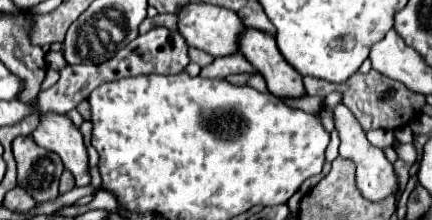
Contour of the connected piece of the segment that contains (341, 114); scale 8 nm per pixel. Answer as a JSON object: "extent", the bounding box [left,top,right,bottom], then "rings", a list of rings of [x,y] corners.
{"extent":[333,104,399,202],"rings":[[[337,104],[333,108],[333,124],[335,124],[335,130],[337,130],[339,138],[341,138],[339,156],[353,160],[355,166],[357,166],[357,188],[359,188],[359,192],[367,200],[373,200],[373,202],[383,200],[385,196],[391,196],[391,192],[395,192],[399,188],[397,174],[395,174],[393,166],[391,166],[391,162],[385,158],[383,150],[369,144],[369,140],[365,138],[363,128],[357,124],[357,118],[351,114],[351,110],[345,104]]]}

